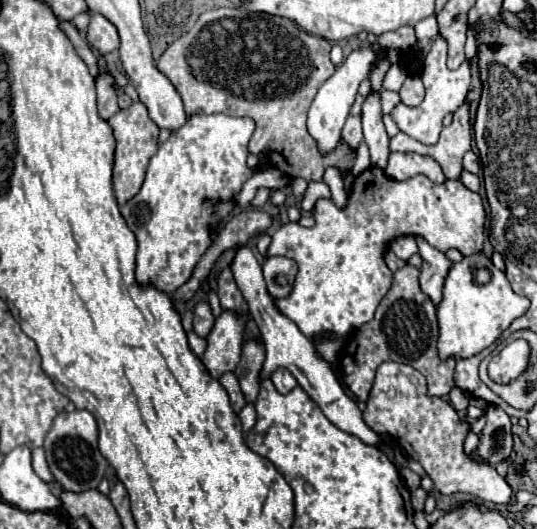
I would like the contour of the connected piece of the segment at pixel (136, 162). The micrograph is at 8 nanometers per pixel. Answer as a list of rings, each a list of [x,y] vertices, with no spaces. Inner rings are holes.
[[[133,103],[127,109],[121,109],[109,119],[109,125],[113,127],[113,135],[117,141],[115,149],[115,165],[113,165],[113,191],[119,205],[125,205],[143,185],[145,171],[149,159],[157,153],[157,135],[159,127],[149,119],[147,109],[143,103]]]

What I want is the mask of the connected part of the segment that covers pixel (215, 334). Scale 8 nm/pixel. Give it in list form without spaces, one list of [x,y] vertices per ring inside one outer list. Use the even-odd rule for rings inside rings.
[[[223,311],[215,319],[215,327],[207,337],[207,349],[201,363],[211,377],[219,379],[225,371],[233,371],[241,357],[243,329],[247,317],[237,317],[233,311]]]

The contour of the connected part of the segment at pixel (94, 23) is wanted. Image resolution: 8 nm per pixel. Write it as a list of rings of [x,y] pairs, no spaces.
[[[93,13],[91,23],[89,23],[89,31],[87,31],[87,39],[91,41],[91,45],[101,53],[111,53],[119,47],[119,33],[117,27],[107,21],[101,13]]]

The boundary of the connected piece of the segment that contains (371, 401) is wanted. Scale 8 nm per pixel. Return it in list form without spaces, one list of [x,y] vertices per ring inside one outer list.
[[[387,361],[377,367],[363,419],[375,433],[391,435],[399,447],[427,471],[435,483],[435,491],[443,495],[463,491],[495,505],[511,501],[513,491],[505,479],[489,463],[465,453],[463,445],[469,435],[469,423],[459,417],[447,399],[431,397],[427,393],[425,377],[411,365]]]

